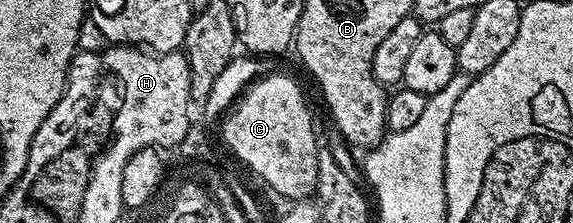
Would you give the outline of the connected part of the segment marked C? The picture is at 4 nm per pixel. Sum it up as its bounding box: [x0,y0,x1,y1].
[227,73,318,195]

